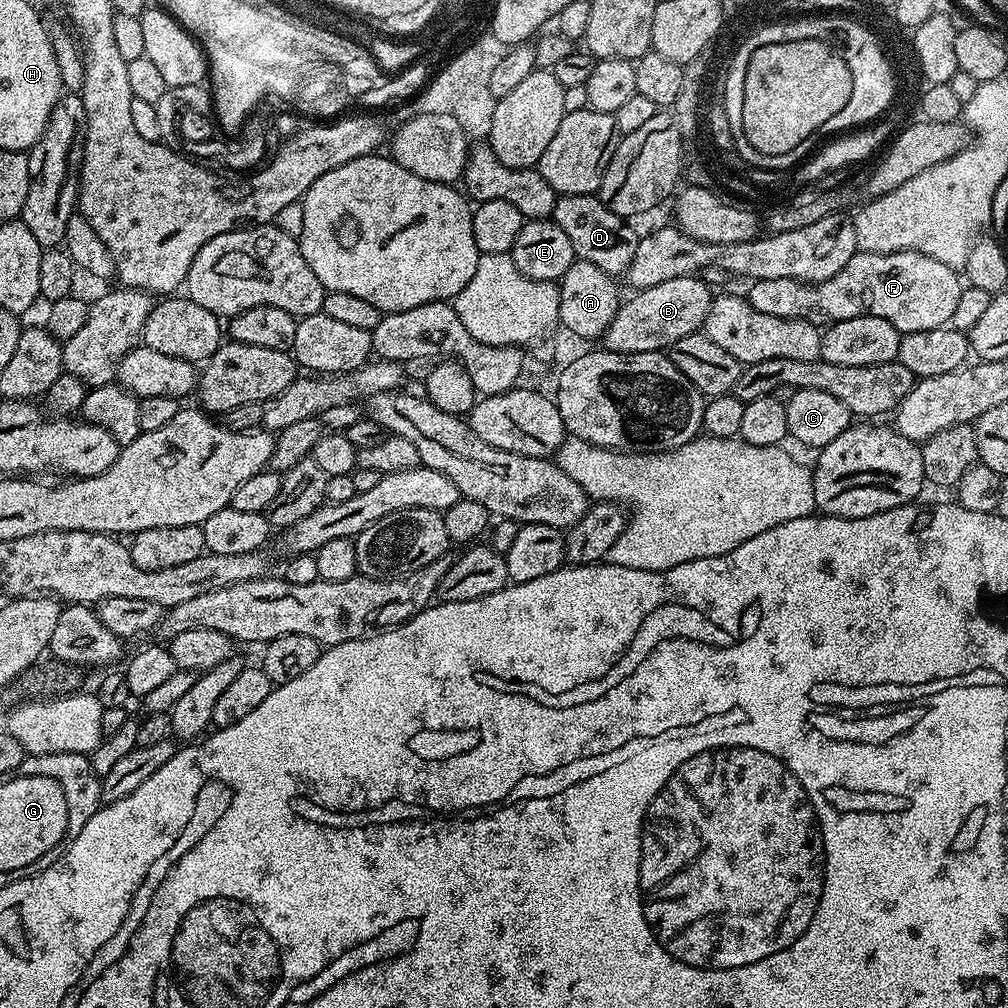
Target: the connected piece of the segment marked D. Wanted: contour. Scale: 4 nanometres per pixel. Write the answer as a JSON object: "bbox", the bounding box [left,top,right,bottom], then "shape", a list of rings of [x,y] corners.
{"bbox":[551,195,640,278],"shape":[[[595,195],[560,196],[551,219],[562,230],[566,230],[566,238],[570,238],[572,248],[577,257],[602,270],[613,278],[627,273],[630,262],[634,262],[634,254],[640,245],[640,236],[631,228],[629,221],[623,216],[614,214],[607,208],[604,201]]]}

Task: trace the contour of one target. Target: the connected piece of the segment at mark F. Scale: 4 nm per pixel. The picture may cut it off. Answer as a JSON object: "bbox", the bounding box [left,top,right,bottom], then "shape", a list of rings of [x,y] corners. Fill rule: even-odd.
{"bbox":[746,251,962,334],"shape":[[[857,251],[856,256],[850,258],[844,269],[824,284],[809,286],[799,280],[757,280],[749,287],[752,289],[746,292],[746,299],[754,306],[754,310],[758,310],[763,316],[776,316],[779,320],[795,320],[805,316],[817,326],[827,326],[838,320],[873,316],[886,318],[886,322],[890,322],[890,326],[894,326],[902,334],[929,332],[952,323],[952,315],[958,307],[962,287],[962,280],[956,276],[959,276],[957,269],[917,252],[891,252],[887,256]]]}

